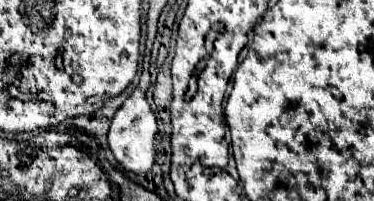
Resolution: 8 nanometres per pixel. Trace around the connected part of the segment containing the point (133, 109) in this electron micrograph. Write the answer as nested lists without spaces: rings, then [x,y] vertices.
[[[148,72],[142,74],[140,84],[134,88],[134,92],[124,100],[124,104],[116,110],[110,130],[108,130],[108,144],[118,160],[118,164],[126,172],[134,174],[148,174],[156,162],[156,134],[158,134],[158,122],[154,118],[154,112],[150,110],[150,104],[146,102],[146,90],[150,86]]]

